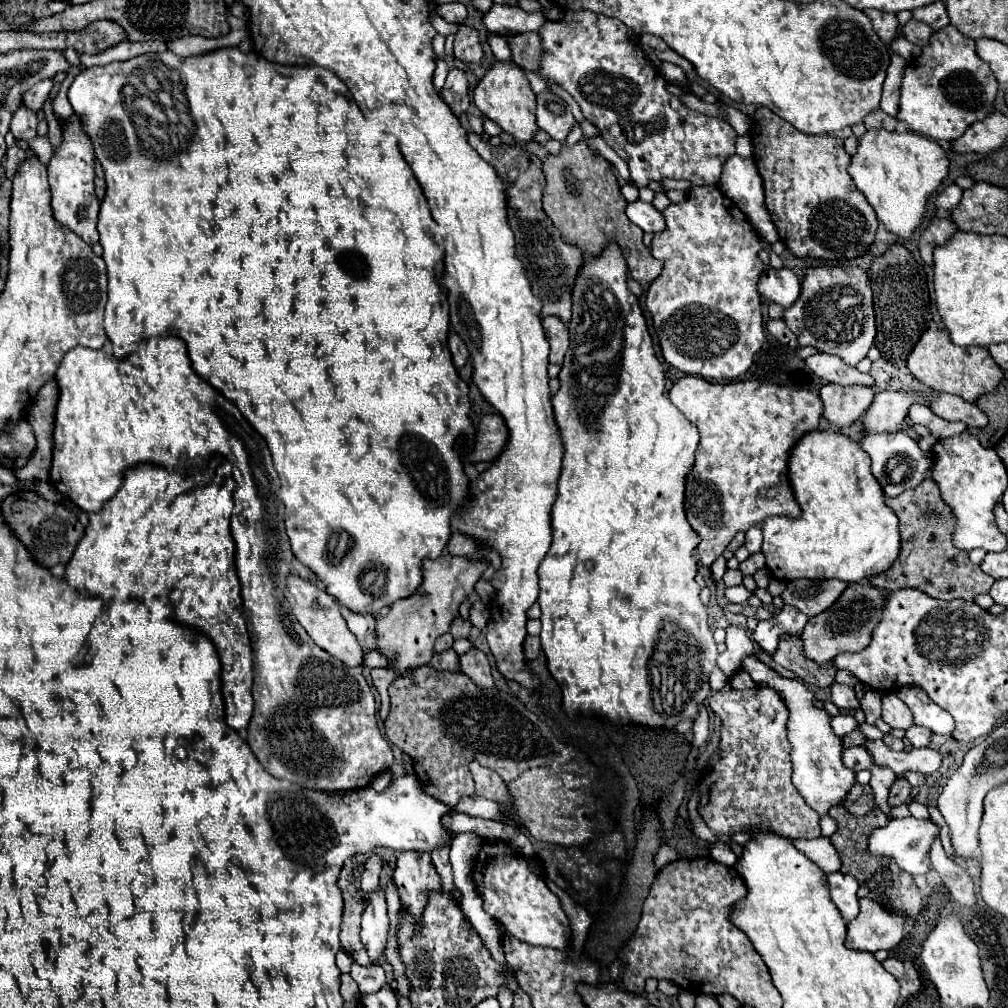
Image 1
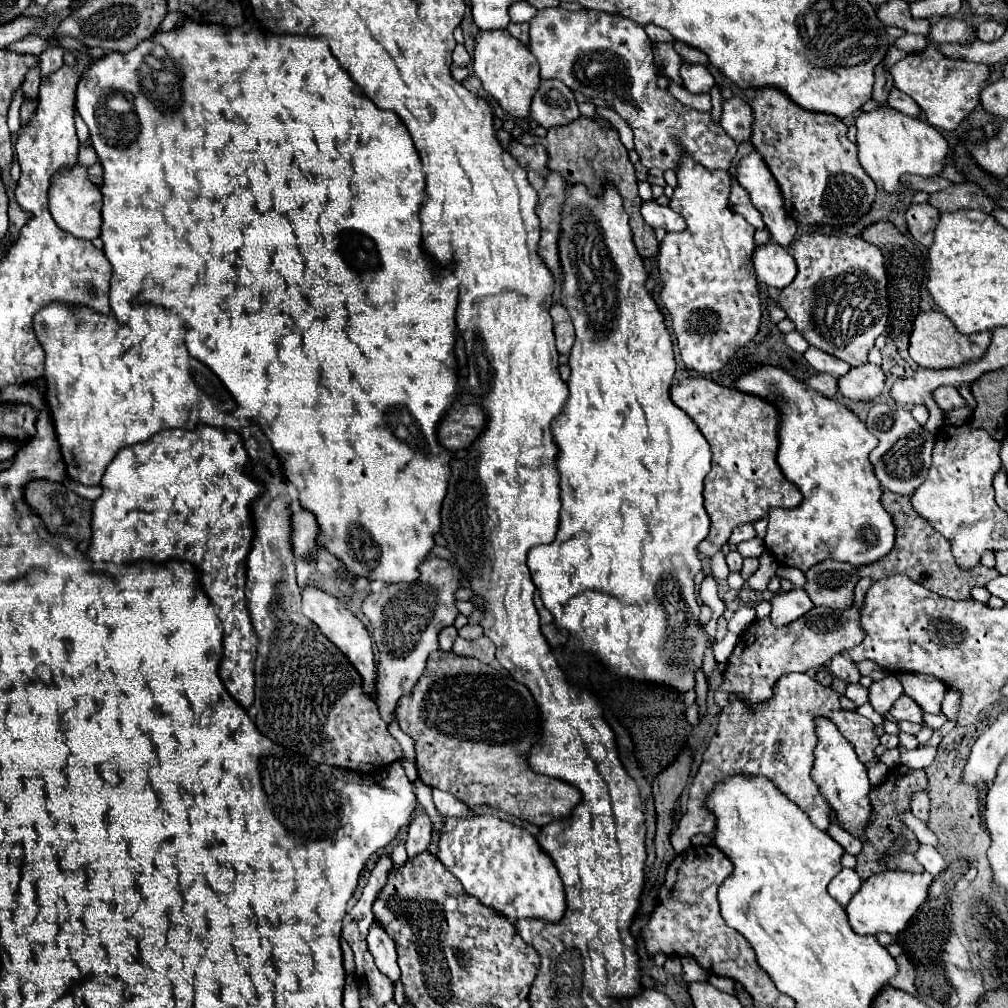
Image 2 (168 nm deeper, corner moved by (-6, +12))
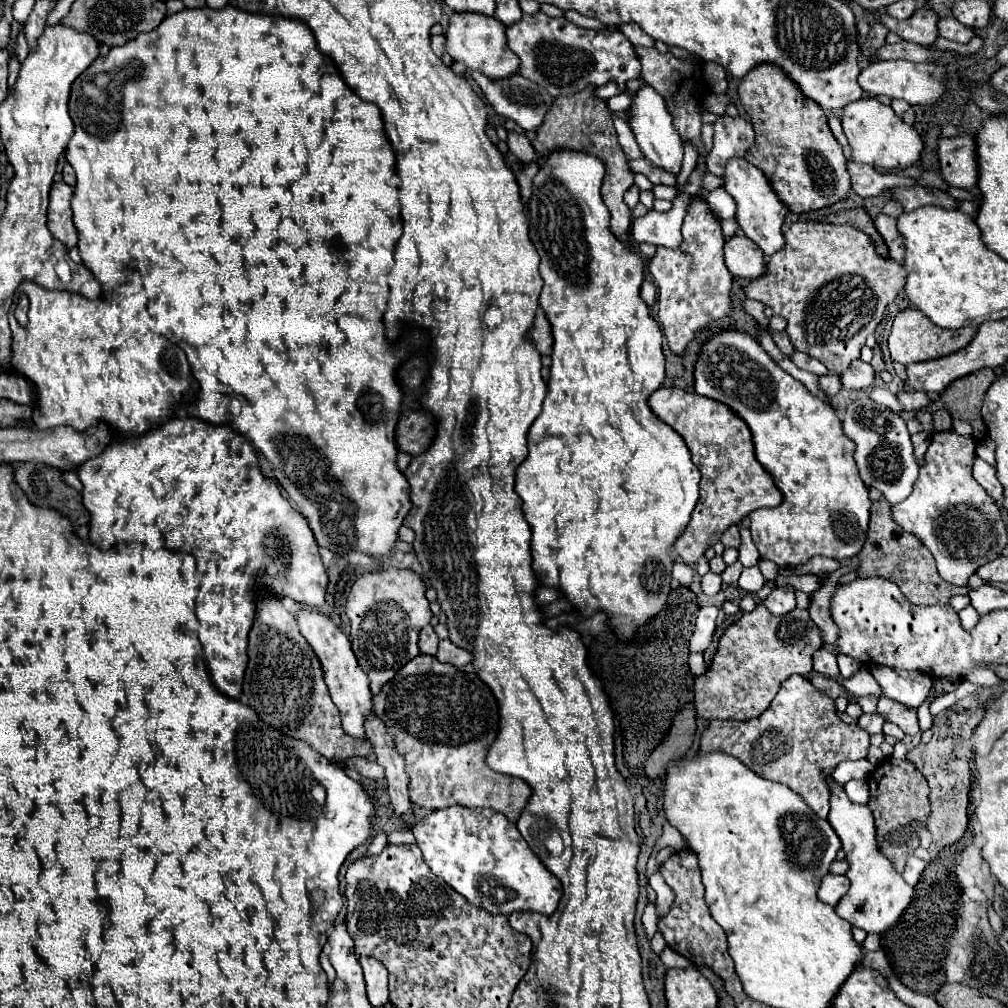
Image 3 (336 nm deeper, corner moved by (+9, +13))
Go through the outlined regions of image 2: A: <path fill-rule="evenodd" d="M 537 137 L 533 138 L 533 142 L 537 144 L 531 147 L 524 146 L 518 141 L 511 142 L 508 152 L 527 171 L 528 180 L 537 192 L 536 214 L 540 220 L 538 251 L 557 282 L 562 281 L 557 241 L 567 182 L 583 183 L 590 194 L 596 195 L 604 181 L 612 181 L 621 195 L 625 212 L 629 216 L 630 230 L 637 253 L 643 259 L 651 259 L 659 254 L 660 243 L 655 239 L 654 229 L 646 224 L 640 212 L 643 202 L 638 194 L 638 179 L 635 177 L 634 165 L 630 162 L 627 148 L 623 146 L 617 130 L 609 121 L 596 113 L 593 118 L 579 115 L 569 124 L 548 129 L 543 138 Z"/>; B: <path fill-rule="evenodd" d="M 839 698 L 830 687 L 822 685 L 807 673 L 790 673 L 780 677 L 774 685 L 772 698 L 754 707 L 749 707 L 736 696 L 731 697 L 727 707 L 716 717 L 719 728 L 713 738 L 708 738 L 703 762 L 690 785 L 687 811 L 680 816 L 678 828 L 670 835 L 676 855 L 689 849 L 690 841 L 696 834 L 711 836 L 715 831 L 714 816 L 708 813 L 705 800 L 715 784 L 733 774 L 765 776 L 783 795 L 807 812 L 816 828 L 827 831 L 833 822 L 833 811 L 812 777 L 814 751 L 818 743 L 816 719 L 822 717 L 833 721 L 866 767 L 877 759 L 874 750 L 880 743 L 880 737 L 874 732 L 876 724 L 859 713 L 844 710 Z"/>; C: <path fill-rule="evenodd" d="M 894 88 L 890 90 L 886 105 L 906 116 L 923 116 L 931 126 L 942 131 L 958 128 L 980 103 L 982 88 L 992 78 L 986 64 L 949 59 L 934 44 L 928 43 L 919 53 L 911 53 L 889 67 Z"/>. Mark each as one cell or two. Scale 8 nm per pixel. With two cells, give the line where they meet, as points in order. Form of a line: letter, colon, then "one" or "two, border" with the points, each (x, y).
A: two, border (537, 144), (539, 143), (546, 150), (547, 166), (567, 181)
B: one
C: two, border (894, 88), (896, 87), (907, 94), (921, 110)

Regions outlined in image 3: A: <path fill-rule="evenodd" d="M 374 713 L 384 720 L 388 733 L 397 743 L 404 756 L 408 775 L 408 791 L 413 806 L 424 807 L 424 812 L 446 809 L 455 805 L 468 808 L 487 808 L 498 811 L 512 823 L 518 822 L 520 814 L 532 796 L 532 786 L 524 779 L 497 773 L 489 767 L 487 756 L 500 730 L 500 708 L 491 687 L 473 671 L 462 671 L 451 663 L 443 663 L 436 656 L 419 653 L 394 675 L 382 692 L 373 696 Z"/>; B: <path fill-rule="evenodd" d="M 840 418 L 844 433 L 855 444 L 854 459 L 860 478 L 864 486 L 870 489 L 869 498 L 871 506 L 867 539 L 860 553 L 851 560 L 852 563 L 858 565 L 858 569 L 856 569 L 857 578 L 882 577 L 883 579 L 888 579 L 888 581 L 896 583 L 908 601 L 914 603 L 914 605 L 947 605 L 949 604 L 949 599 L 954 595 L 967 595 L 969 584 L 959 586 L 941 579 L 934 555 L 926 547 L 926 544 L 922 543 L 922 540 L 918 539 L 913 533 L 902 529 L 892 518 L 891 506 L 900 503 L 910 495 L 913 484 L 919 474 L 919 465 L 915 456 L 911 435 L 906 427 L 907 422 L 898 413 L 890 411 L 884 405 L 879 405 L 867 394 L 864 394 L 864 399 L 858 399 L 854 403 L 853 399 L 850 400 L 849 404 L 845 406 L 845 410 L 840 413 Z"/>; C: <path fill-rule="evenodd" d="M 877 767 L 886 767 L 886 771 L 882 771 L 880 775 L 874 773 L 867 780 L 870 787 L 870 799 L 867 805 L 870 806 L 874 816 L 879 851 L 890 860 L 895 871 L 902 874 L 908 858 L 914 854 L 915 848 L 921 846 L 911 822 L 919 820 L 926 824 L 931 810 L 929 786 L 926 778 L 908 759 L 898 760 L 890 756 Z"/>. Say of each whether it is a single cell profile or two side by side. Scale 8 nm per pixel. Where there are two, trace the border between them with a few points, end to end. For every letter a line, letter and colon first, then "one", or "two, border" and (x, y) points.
A: one
B: two, border (870, 489), (876, 489), (890, 506)
C: one

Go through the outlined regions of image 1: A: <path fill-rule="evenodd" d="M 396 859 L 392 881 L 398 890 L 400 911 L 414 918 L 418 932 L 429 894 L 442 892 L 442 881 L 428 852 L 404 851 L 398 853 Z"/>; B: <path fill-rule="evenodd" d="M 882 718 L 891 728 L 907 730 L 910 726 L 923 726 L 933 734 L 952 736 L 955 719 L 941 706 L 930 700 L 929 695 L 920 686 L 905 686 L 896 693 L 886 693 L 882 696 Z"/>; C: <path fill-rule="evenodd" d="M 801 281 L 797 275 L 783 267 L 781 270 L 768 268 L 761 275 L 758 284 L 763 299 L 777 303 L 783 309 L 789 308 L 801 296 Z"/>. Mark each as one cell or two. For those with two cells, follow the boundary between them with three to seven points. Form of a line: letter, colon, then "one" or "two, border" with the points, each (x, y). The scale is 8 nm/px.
A: one
B: two, border (896, 693), (911, 712), (914, 724)
C: one

